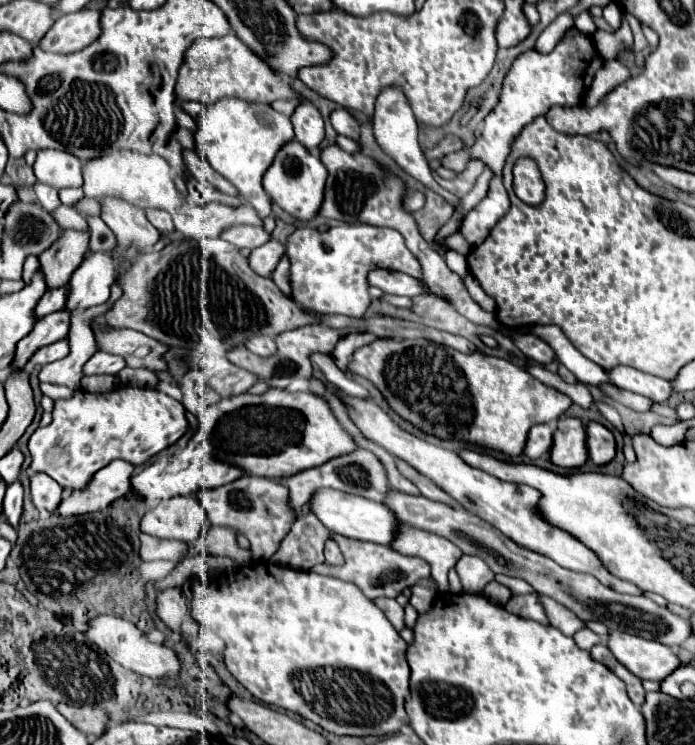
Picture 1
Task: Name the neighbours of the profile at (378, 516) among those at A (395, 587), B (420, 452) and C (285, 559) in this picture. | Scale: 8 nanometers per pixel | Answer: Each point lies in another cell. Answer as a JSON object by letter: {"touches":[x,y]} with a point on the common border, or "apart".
{"A":{"touches":[367,541]},"B":"apart","C":{"touches":[321,522]}}

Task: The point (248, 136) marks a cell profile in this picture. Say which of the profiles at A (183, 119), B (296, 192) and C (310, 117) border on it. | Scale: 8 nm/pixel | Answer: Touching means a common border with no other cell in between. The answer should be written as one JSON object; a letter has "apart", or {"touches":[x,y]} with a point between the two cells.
{"A":{"touches":[198,127]},"B":{"touches":[269,168]},"C":{"touches":[292,127]}}

